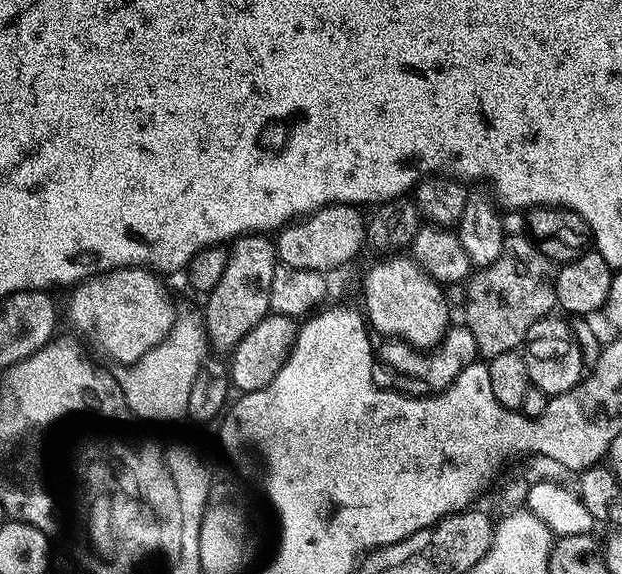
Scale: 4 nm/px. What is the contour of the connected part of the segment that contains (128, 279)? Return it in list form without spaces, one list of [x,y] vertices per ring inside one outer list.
[[[114,268],[112,272],[105,272],[100,275],[93,276],[89,280],[82,281],[82,283],[80,283],[78,287],[72,291],[76,292],[71,296],[71,320],[77,327],[80,328],[81,331],[92,332],[92,334],[99,339],[100,346],[103,347],[109,355],[113,356],[117,360],[125,360],[123,362],[127,364],[134,363],[139,359],[139,357],[143,356],[144,353],[148,352],[148,350],[151,349],[154,344],[159,344],[160,341],[167,336],[173,325],[175,325],[177,309],[171,305],[171,296],[165,289],[163,289],[163,284],[159,280],[162,279],[160,279],[156,273],[145,268]]]

